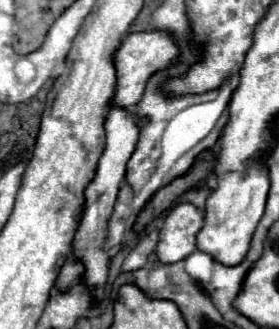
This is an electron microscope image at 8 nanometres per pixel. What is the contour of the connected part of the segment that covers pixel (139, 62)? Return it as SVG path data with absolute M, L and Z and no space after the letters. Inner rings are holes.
M137 32L137 34L127 34L127 38L117 46L113 54L113 64L115 64L115 76L117 76L117 86L111 104L119 108L133 108L139 98L143 96L145 84L149 76L161 68L167 68L169 64L175 62L177 58L177 46L171 40L169 34L165 32Z

